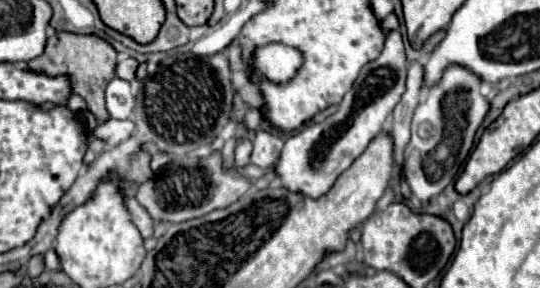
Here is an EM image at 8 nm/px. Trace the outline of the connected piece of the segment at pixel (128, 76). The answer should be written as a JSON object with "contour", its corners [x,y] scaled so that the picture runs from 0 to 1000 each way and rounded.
{"contour":[[[231,205],[231,212],[220,212],[217,219],[217,267],[231,274],[231,281],[246,281],[250,274],[250,253],[254,253],[254,205]]]}

